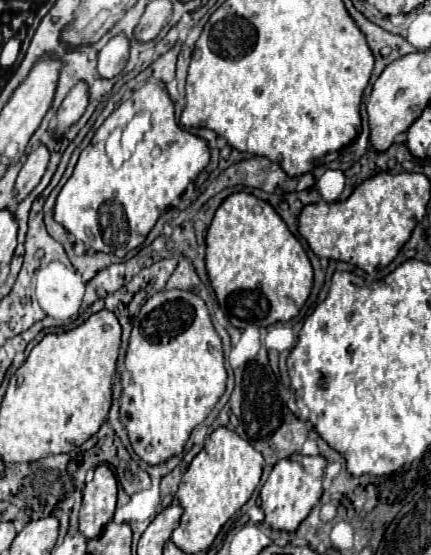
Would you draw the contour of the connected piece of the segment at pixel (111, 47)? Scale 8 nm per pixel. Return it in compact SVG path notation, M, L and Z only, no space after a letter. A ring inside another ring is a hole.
M121 34L111 38L97 56L97 72L101 78L109 80L119 76L129 60L129 40Z

